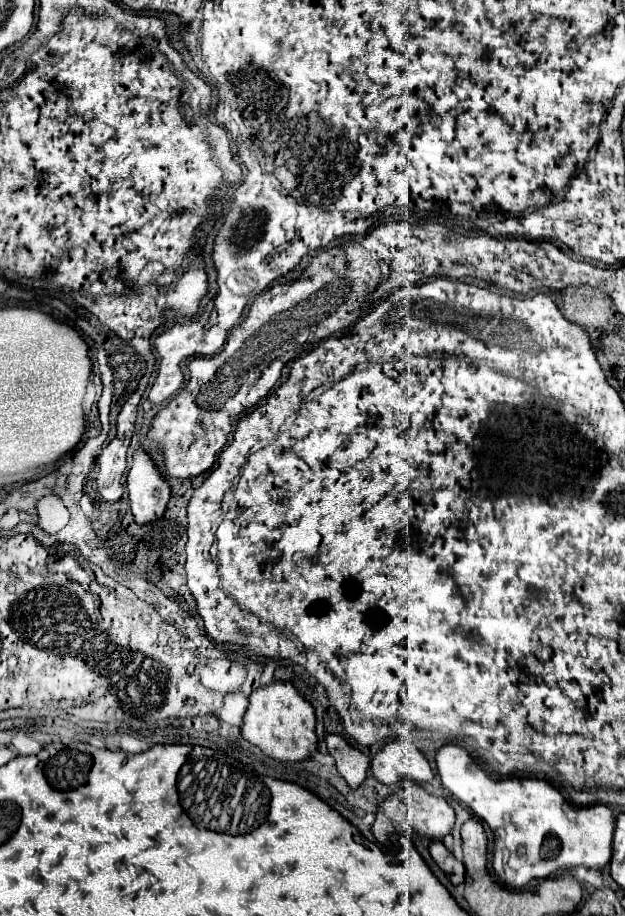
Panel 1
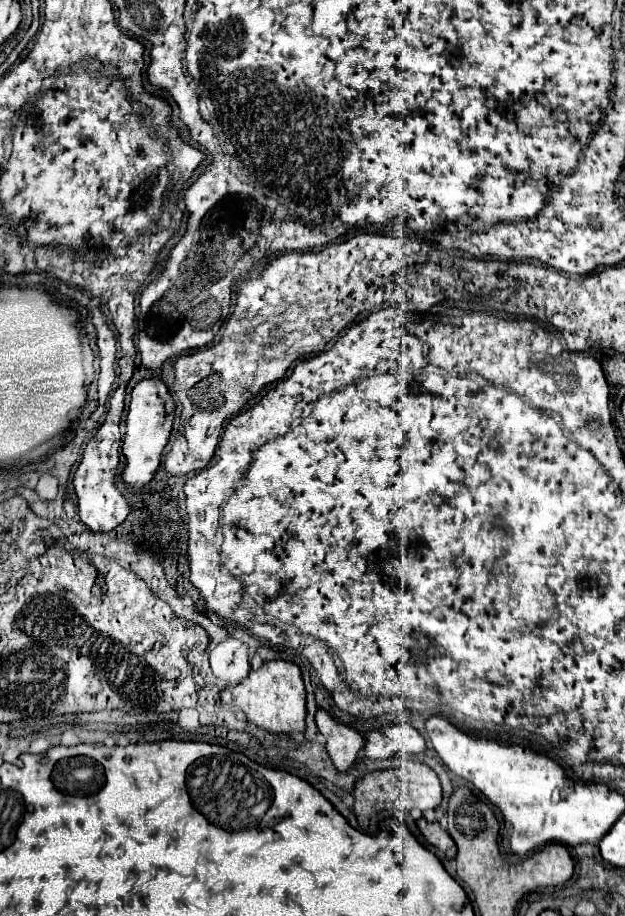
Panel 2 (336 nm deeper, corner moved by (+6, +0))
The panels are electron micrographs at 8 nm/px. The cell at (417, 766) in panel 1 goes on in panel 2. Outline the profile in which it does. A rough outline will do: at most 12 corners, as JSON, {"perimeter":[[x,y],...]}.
{"perimeter":[[408,722],[370,730],[364,754],[372,760],[418,756],[424,738]]}

